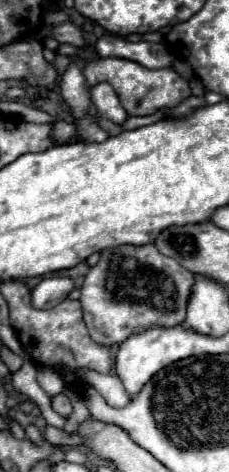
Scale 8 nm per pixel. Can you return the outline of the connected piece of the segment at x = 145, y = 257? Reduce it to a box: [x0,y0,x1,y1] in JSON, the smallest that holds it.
[79,243,193,345]

